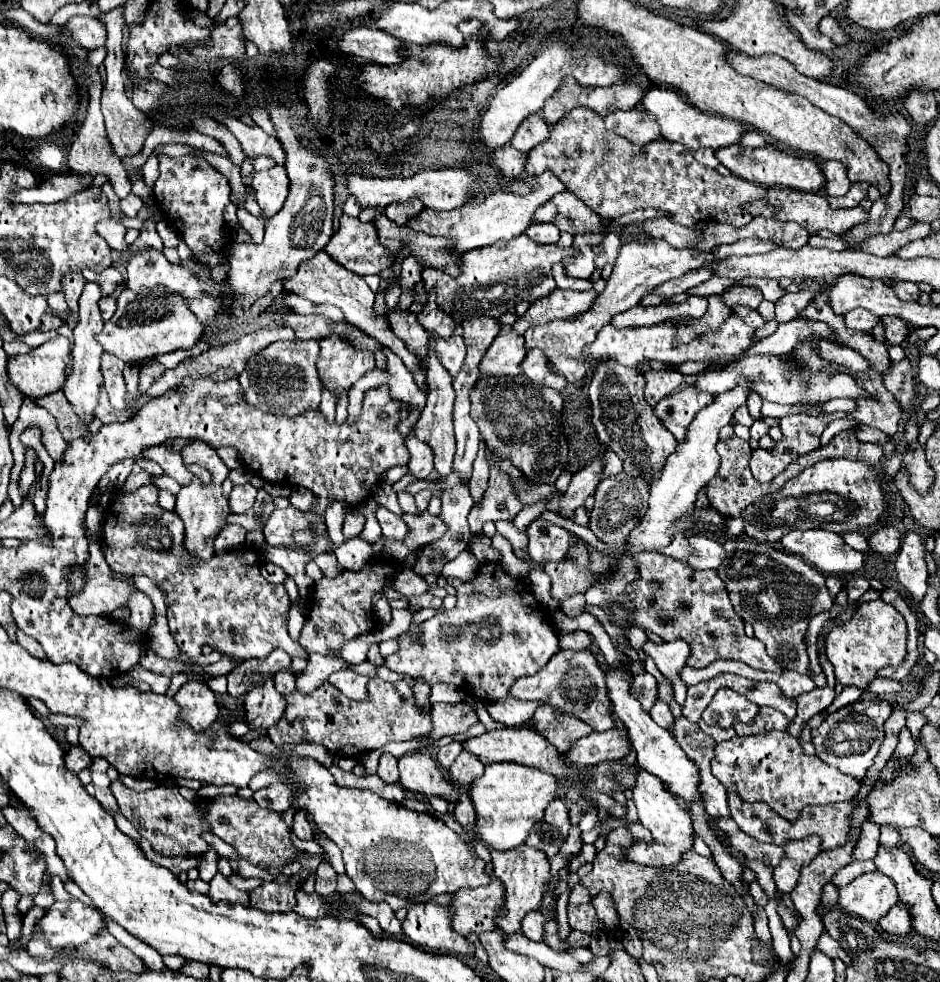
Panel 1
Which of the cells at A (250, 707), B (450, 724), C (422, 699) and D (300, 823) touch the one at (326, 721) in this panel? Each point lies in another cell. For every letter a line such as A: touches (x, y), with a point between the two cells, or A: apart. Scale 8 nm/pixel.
A: touches (281, 715)
B: touches (431, 726)
C: touches (415, 703)
D: apart

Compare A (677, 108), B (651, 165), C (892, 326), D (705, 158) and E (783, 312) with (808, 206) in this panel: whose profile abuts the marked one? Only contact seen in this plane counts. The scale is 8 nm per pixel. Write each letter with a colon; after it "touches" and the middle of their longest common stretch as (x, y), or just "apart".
A: apart
B: touches (753, 200)
C: apart
D: apart
E: apart

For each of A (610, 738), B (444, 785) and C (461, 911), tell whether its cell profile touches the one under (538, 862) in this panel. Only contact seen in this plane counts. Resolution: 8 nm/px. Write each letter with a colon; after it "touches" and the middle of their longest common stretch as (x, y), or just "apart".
A: apart
B: apart
C: touches (503, 899)

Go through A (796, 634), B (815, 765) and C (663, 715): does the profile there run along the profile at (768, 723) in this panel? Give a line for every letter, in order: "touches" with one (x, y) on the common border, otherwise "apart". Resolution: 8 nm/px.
A: apart
B: touches (763, 733)
C: apart

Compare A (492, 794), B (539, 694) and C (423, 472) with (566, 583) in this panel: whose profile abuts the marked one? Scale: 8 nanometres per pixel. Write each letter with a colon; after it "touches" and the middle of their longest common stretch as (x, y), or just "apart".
A: apart
B: apart
C: apart

